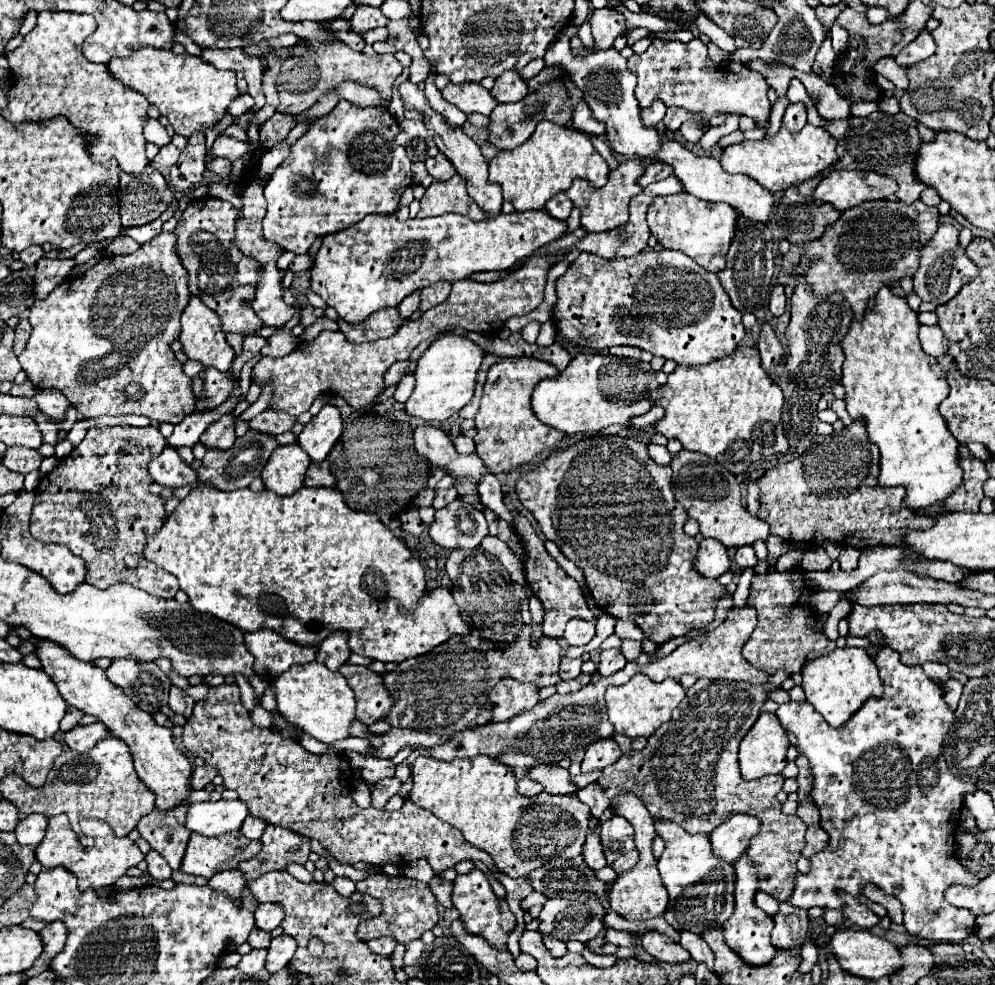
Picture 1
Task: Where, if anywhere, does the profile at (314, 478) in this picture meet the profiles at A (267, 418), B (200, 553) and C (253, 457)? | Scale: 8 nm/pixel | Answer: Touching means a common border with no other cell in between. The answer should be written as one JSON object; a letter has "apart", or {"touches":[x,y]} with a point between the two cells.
{"A":"apart","B":{"touches":[318,486]},"C":"apart"}

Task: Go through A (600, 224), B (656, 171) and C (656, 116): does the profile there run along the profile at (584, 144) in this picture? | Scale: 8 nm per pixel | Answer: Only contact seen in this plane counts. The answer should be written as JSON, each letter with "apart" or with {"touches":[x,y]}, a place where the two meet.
{"A":{"touches":[589,182]},"B":"apart","C":"apart"}

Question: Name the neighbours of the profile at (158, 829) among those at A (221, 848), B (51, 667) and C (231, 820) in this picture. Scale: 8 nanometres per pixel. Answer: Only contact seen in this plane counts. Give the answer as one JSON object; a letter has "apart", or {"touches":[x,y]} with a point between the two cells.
{"A":{"touches":[185,850]},"B":{"touches":[172,807]},"C":{"touches":[184,820]}}

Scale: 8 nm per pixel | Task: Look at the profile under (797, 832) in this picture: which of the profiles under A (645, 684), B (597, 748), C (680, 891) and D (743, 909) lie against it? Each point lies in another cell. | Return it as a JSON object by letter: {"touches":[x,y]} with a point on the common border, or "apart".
{"A":{"touches":[670,714]},"B":{"touches":[613,762]},"C":{"touches":[675,823]},"D":{"touches":[757,868]}}

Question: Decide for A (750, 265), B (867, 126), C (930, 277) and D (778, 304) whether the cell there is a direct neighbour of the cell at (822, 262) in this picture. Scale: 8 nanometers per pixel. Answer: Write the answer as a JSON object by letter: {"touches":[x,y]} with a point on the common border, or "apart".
{"A":"apart","B":{"touches":[906,201]},"C":{"touches":[923,247]},"D":"apart"}

